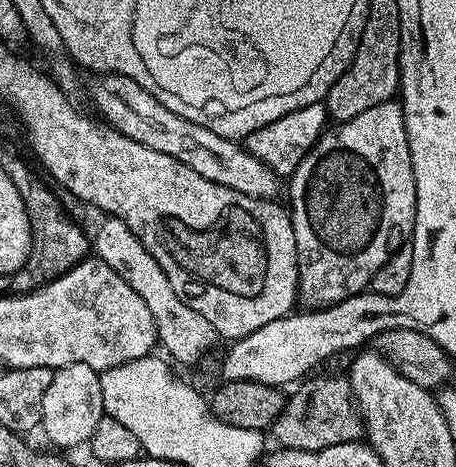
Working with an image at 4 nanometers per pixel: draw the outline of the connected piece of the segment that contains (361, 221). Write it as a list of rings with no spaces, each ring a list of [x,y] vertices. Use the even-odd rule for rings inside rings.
[[[396,100],[374,104],[374,108],[354,116],[354,120],[325,129],[291,174],[289,182],[292,183],[286,186],[287,205],[292,215],[300,268],[298,294],[305,302],[303,305],[323,308],[344,302],[355,294],[363,295],[371,287],[374,272],[386,264],[392,251],[405,249],[414,228],[416,185],[403,106]]]

